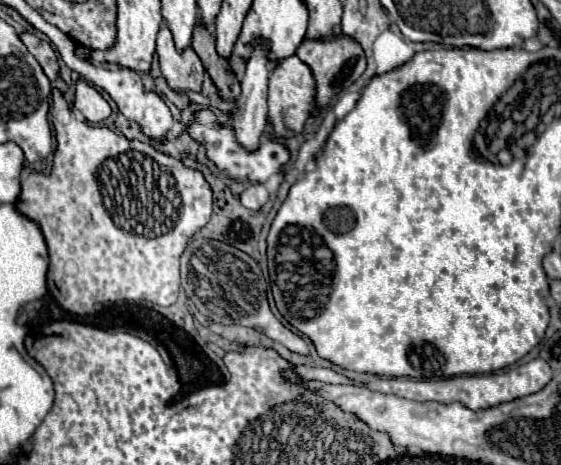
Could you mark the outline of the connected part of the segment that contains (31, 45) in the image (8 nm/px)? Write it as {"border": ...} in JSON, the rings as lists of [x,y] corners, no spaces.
{"border":[[[22,33],[20,39],[28,47],[28,51],[38,59],[38,63],[42,65],[44,73],[48,75],[48,79],[56,81],[60,77],[60,65],[58,65],[58,55],[52,49],[52,45],[48,41],[42,41],[34,33]]]}

